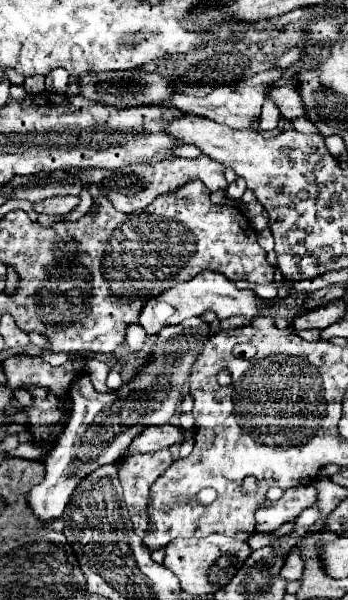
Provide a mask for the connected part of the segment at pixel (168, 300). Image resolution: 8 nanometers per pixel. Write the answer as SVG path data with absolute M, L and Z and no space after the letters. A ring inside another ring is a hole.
M206 270L206 272L200 272L198 276L194 276L192 280L178 282L178 286L162 292L160 296L148 298L148 302L140 310L138 320L148 334L158 334L160 328L164 328L168 324L180 324L182 320L192 318L192 316L200 316L204 312L214 312L218 320L224 320L230 316L242 316L246 320L252 320L256 316L266 316L266 314L272 314L272 316L280 314L280 318L290 318L290 316L300 312L298 306L274 304L274 306L264 308L262 302L270 302L270 300L260 298L258 294L254 294L254 290L238 290L232 280L226 280L226 276Z

